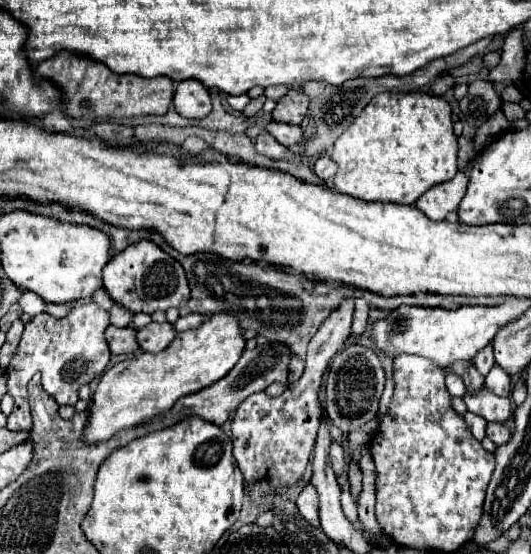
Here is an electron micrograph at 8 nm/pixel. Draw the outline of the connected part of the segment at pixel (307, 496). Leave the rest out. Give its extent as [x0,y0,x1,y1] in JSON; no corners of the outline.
[296,484,320,528]

